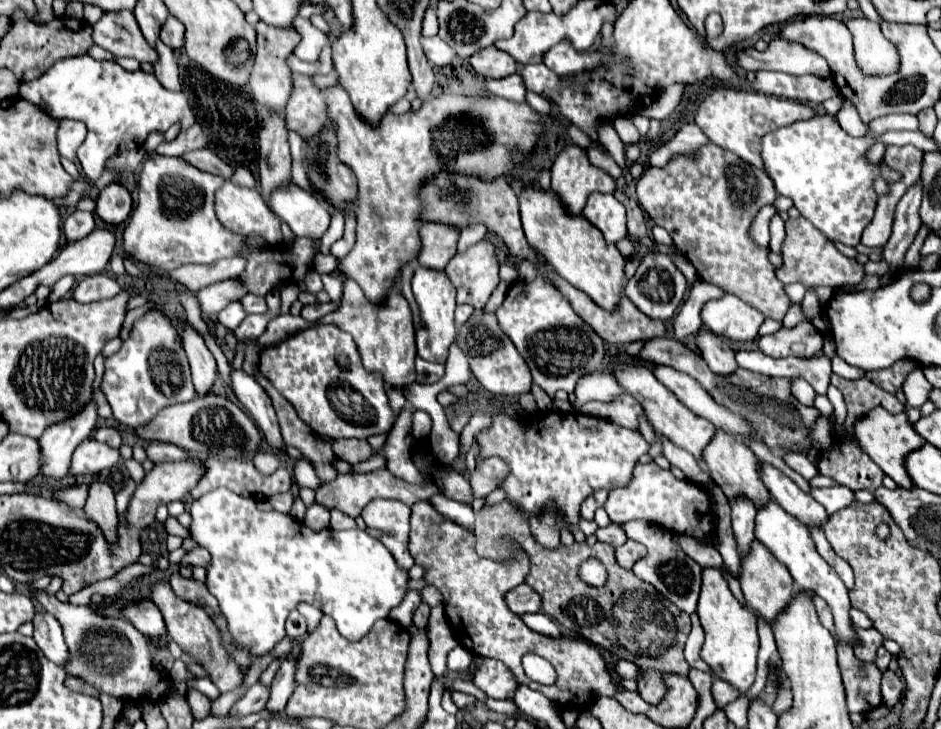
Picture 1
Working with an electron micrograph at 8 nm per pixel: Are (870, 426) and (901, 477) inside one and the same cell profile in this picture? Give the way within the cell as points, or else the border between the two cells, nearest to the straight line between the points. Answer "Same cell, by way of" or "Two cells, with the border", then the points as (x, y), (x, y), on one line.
Same cell, by way of (882, 460)

